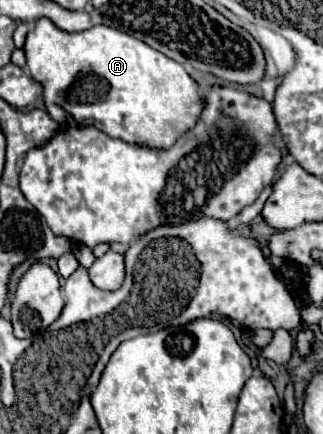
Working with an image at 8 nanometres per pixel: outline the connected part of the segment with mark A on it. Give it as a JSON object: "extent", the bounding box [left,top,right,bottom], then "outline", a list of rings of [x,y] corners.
{"extent":[24,19,204,149],"outline":[[[40,19],[26,37],[24,53],[30,77],[42,83],[46,111],[60,125],[64,113],[70,113],[78,125],[94,125],[114,139],[170,149],[200,119],[204,97],[186,69],[118,29],[96,25],[82,33],[64,33],[50,19]]]}

